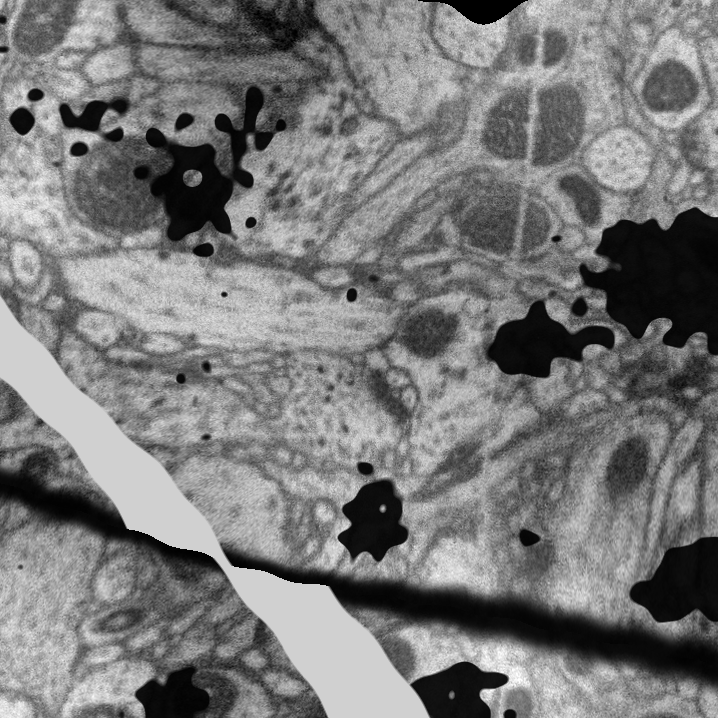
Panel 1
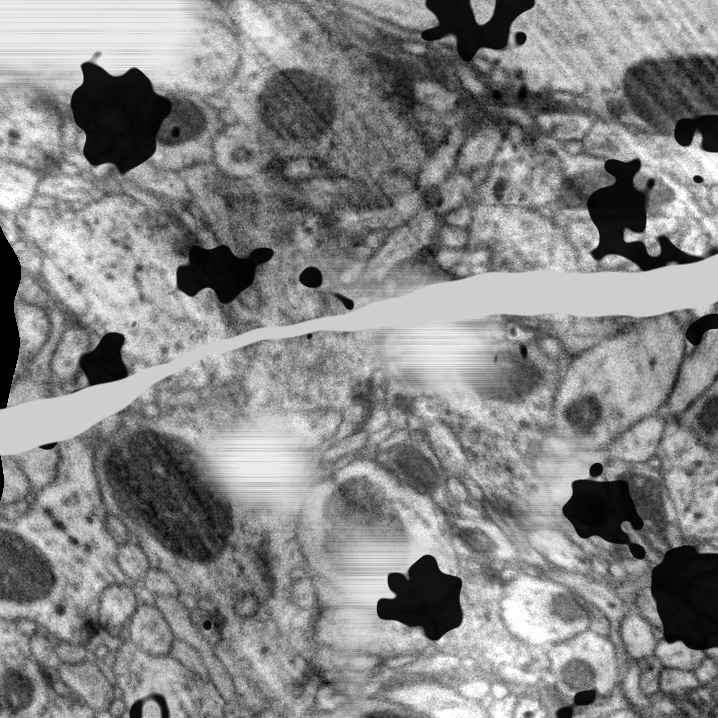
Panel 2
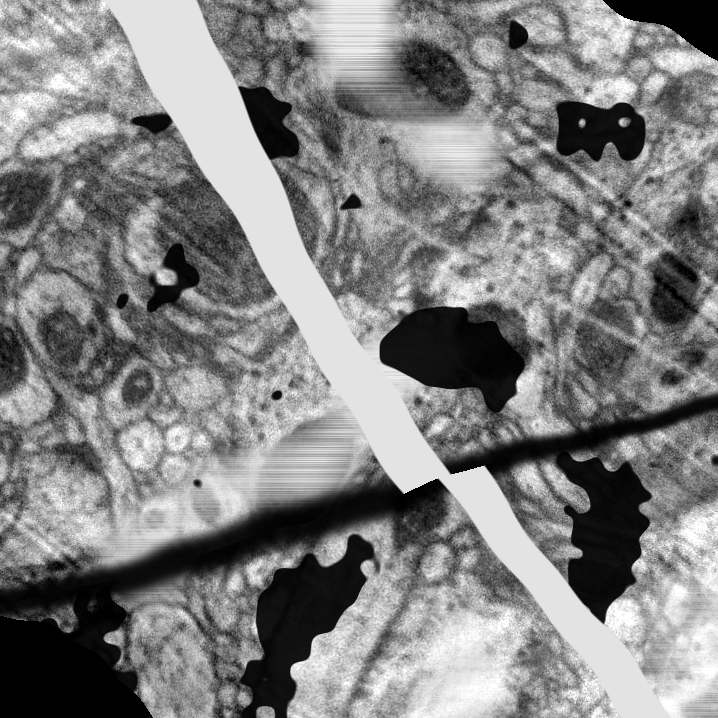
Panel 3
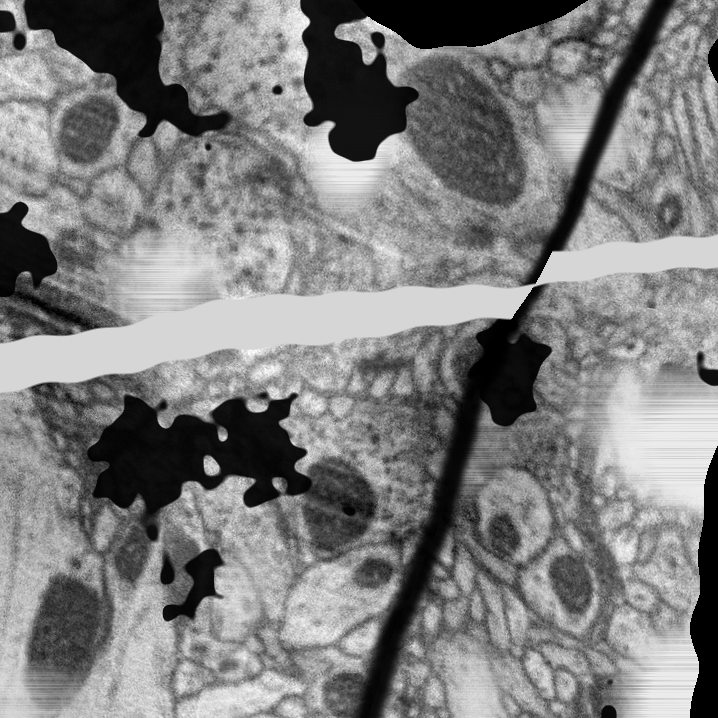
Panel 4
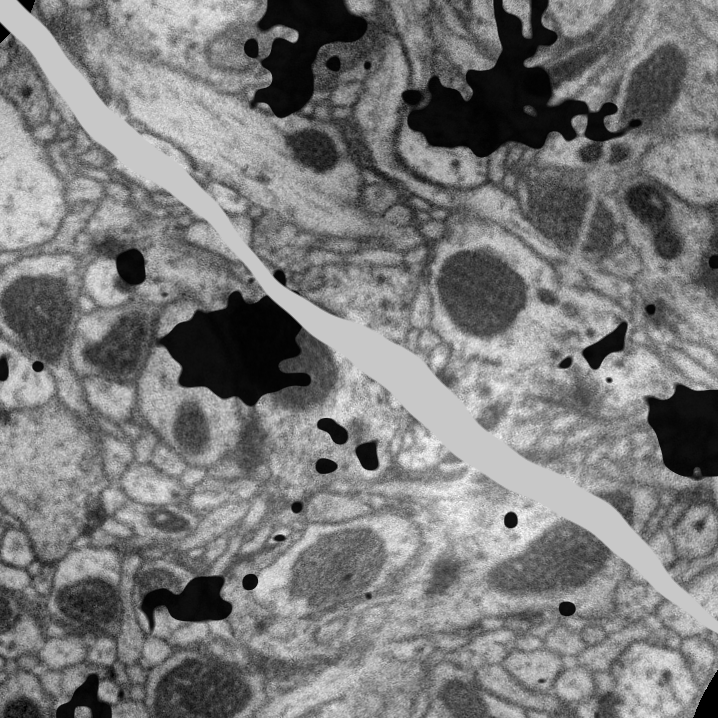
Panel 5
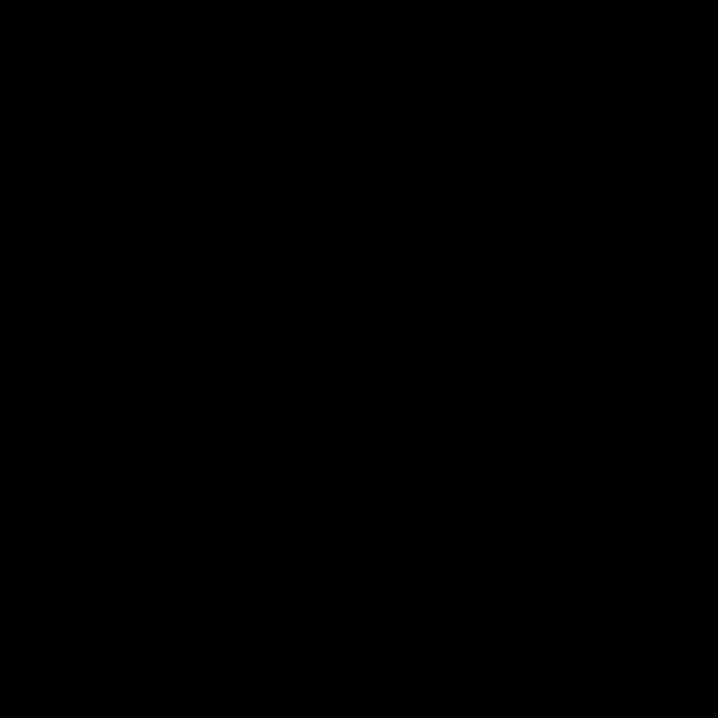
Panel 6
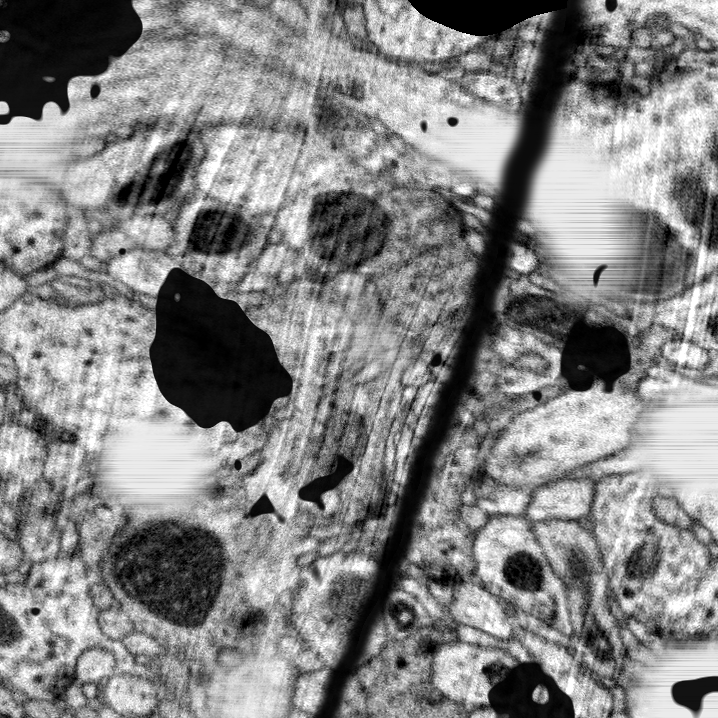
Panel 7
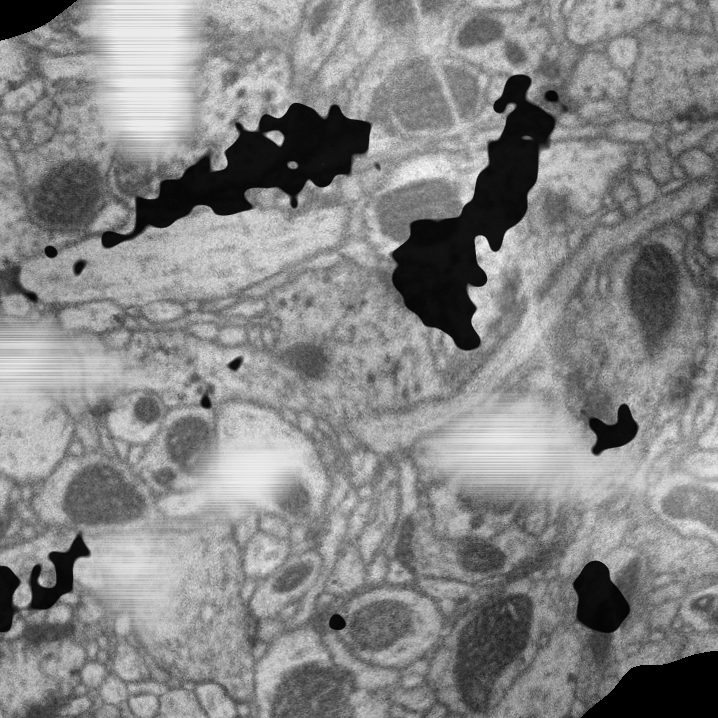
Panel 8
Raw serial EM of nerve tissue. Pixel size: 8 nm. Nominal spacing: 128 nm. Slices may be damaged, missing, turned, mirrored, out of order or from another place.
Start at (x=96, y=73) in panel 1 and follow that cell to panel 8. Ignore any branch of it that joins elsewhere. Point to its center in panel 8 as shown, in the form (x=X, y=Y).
(x=17, y=101)

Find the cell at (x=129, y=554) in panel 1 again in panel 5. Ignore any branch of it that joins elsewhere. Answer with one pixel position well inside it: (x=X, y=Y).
(x=141, y=483)

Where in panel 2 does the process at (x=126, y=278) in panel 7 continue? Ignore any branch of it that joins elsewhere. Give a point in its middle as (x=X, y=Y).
(x=166, y=183)

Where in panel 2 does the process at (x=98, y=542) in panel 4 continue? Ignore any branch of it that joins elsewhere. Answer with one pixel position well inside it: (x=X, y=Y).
(x=563, y=126)

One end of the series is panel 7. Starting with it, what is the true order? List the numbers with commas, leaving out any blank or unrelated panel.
7, 2, 4, 3, 5, 8, 1

